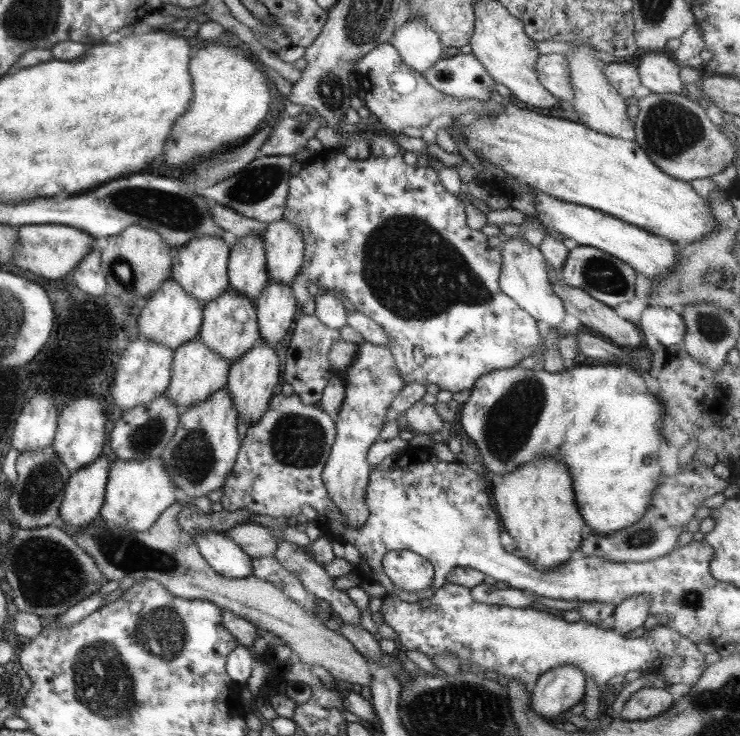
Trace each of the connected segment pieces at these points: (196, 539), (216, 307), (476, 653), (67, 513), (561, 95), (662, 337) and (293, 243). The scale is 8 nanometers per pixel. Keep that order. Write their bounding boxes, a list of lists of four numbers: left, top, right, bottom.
[[192,530,252,578],[198,289,258,367],[376,582,705,691],[57,452,111,532],[533,53,573,102],[639,306,685,347],[262,218,304,286]]

